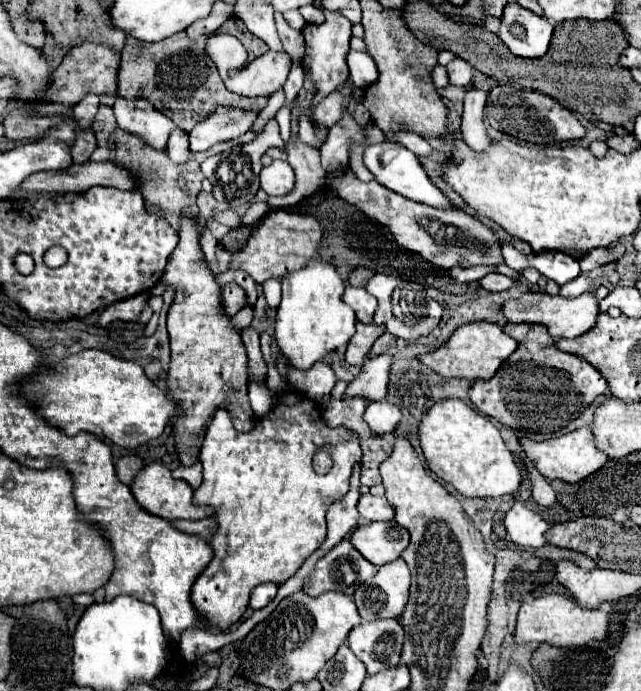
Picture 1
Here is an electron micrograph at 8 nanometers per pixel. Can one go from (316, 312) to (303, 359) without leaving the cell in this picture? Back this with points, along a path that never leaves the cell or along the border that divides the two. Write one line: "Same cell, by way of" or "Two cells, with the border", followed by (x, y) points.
Same cell, by way of (305, 333)

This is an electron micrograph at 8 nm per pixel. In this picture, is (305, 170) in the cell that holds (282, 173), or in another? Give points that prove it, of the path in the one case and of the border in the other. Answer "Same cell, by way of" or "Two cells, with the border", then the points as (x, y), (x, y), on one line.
Two cells, with the border (269, 197), (275, 198), (287, 196), (294, 189), (295, 172), (292, 166), (290, 166), (290, 163), (287, 161), (287, 159)

